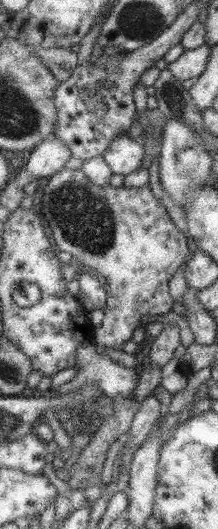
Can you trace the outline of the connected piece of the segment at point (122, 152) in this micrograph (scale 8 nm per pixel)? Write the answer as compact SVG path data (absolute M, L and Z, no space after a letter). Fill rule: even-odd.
M128 133L112 139L102 153L102 159L112 173L126 175L141 167L143 147L128 136Z

